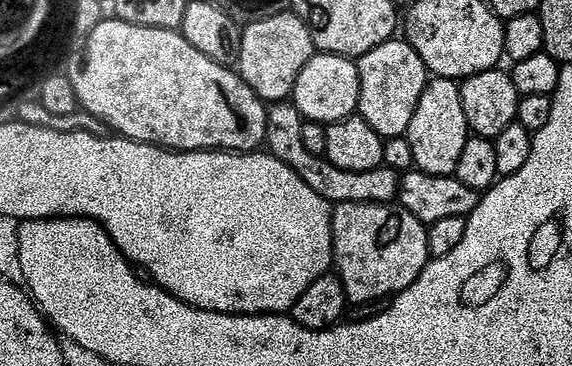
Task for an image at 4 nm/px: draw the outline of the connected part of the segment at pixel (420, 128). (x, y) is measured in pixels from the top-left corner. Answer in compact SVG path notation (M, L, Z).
M432 78L417 105L417 113L413 113L413 121L405 137L409 145L413 145L416 168L427 175L454 176L457 161L461 161L461 153L469 138L469 128L459 89L460 84L456 80Z

